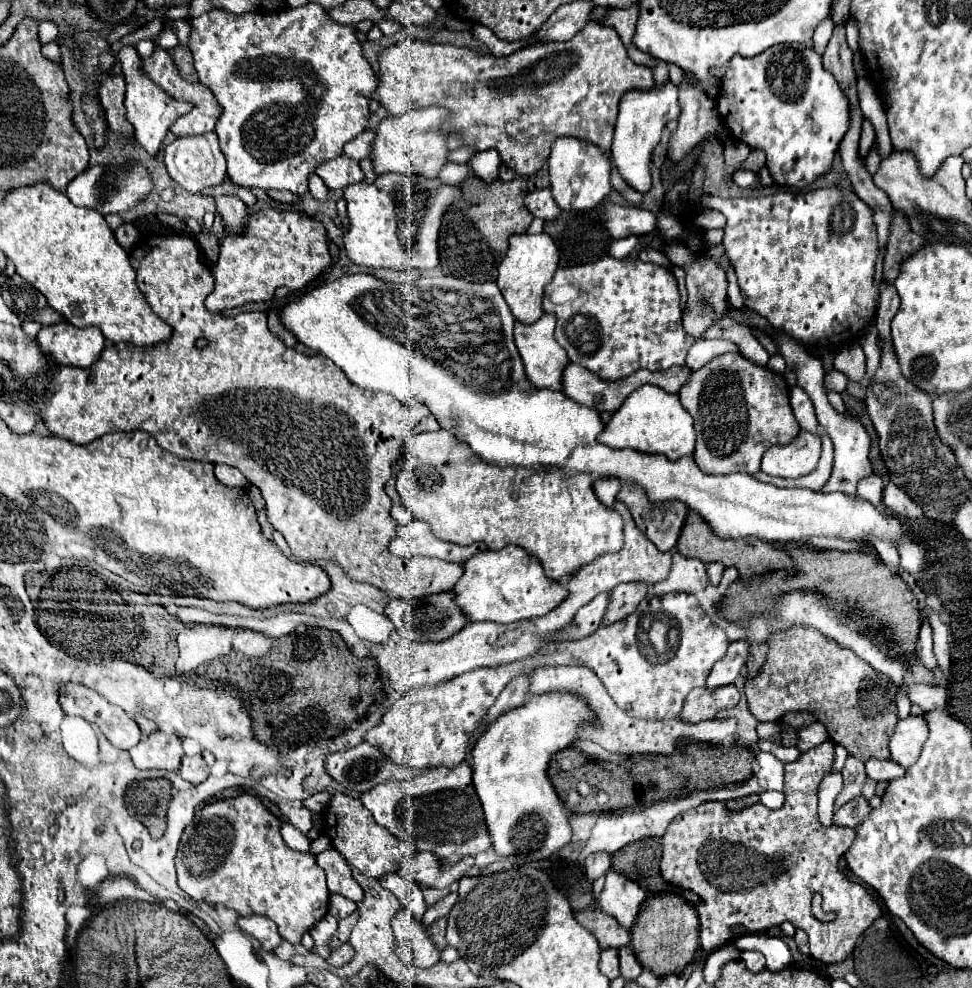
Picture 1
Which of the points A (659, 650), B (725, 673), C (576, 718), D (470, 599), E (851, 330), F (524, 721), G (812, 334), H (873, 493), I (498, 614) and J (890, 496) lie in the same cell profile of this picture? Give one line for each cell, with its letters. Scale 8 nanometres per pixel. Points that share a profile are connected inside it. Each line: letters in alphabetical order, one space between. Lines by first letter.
A
B
C F
D I
E G
H
J

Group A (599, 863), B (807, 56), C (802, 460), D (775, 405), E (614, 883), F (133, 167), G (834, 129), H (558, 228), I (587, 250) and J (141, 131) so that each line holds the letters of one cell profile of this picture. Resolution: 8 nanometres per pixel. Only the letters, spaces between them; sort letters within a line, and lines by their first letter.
A
B G
C
D
E
F
H I
J

